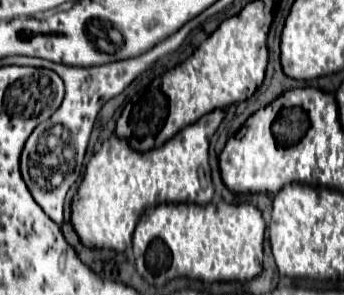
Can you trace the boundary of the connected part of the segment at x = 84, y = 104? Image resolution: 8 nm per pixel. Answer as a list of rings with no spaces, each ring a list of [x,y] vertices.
[[[199,18],[187,22],[175,34],[171,34],[169,38],[165,38],[163,42],[159,42],[157,46],[153,46],[151,50],[147,50],[141,56],[135,56],[135,58],[129,58],[129,60],[111,62],[111,64],[105,64],[105,66],[77,68],[77,66],[63,66],[63,64],[55,64],[55,62],[43,60],[43,68],[55,70],[63,78],[63,82],[65,82],[65,100],[59,106],[59,110],[51,116],[49,128],[47,128],[47,124],[39,124],[33,130],[33,134],[29,136],[27,144],[23,148],[23,154],[21,154],[21,174],[23,174],[23,180],[29,186],[35,202],[45,210],[45,214],[53,222],[63,224],[65,196],[67,196],[71,184],[75,184],[75,180],[81,174],[85,148],[87,148],[89,134],[91,134],[91,128],[93,128],[93,122],[97,118],[97,112],[99,112],[101,104],[105,104],[109,98],[121,94],[143,70],[147,70],[161,56],[171,54],[173,50],[177,50],[181,46],[181,42],[187,38],[187,34],[199,22],[201,22]]]

